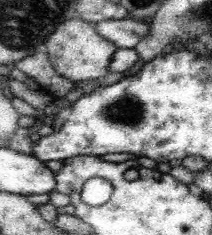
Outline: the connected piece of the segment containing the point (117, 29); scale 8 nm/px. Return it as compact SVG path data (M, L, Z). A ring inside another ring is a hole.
M128 18L101 21L94 27L98 35L111 41L117 49L134 49L150 31L146 22L131 21Z

